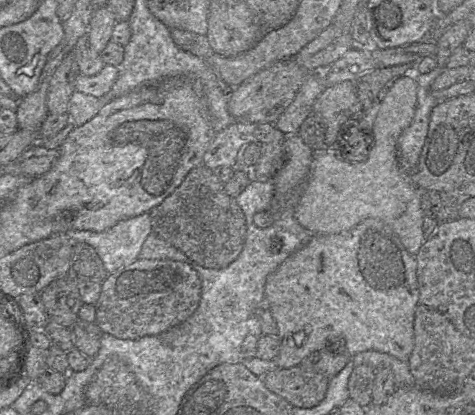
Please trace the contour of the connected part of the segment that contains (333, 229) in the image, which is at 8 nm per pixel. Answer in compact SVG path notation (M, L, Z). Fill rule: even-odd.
M408 76L394 81L384 96L373 125L373 139L368 152L356 156L355 152L337 149L313 151L309 176L295 207L298 223L314 234L346 232L367 218L376 218L389 225L405 249L415 257L425 239L422 231L424 214L421 209L421 191L399 165L398 140L412 123L417 105L418 83Z

